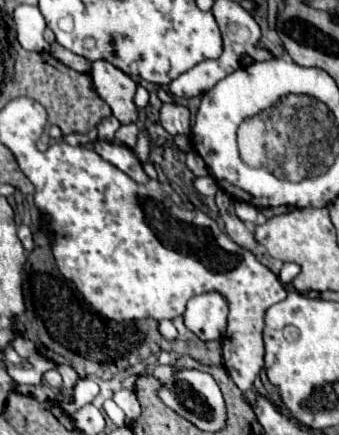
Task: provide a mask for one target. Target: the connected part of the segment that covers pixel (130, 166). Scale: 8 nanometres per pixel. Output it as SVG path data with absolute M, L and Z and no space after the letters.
M96 141L94 149L102 159L106 159L108 163L112 163L120 171L124 171L136 183L146 183L148 181L140 161L136 159L136 155L128 147L122 147L122 145L116 145L116 143L106 143L106 141Z

